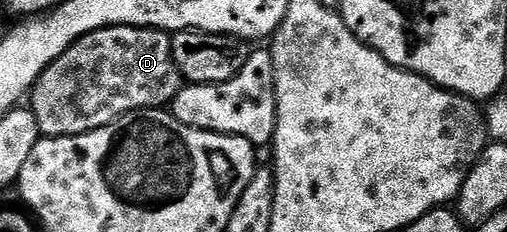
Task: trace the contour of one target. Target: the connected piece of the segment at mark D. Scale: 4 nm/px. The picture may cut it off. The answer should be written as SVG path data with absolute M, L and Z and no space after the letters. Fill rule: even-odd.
M106 26L100 30L89 32L85 36L81 36L81 40L77 40L73 43L57 61L53 64L49 64L49 68L45 68L45 72L35 81L35 87L31 89L29 108L33 112L33 116L37 116L37 128L42 137L64 138L65 136L84 134L90 130L108 126L113 120L117 120L126 114L131 114L134 110L154 110L156 108L166 107L175 99L177 92L183 85L185 85L185 79L173 60L171 34L168 33L168 31L153 30L150 26Z

